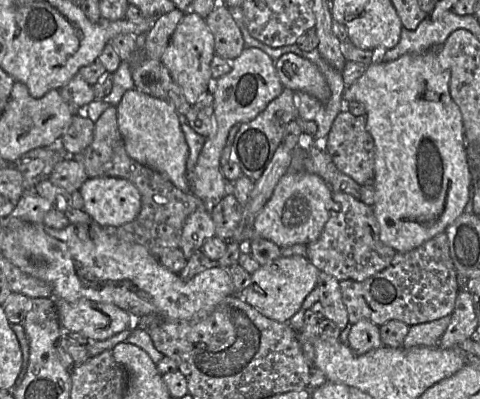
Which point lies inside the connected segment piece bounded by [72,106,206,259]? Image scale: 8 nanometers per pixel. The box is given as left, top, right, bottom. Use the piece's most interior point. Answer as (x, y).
(164, 208)

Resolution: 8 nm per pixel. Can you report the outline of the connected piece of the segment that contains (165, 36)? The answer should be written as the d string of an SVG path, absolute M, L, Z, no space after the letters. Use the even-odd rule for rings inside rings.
M175 9L158 17L147 33L145 53L149 59L161 60L169 41L185 12Z

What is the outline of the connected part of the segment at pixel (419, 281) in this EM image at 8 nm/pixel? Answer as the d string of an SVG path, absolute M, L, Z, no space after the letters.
M446 231L411 251L396 253L387 268L368 279L342 280L339 281L339 286L350 325L366 319L378 327L390 320L413 326L450 315L459 285Z

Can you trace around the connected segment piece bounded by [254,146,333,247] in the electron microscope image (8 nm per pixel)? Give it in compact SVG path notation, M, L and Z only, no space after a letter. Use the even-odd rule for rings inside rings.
M296 147L293 150L292 160L287 172L276 185L273 194L254 222L254 236L260 236L273 241L279 247L288 247L295 244L305 244L316 241L324 230L331 216L333 206L333 192L329 185L318 175L309 173L304 167L304 160L308 150Z

